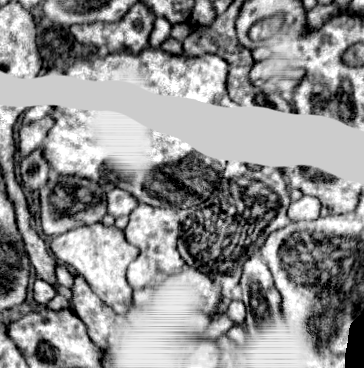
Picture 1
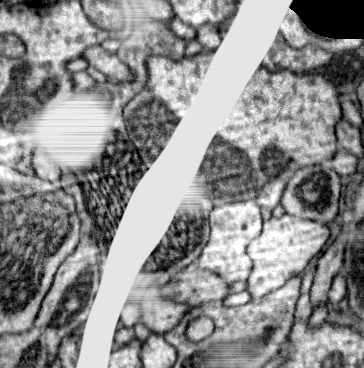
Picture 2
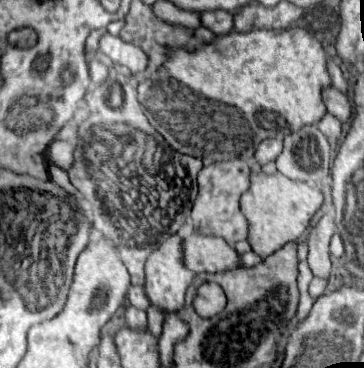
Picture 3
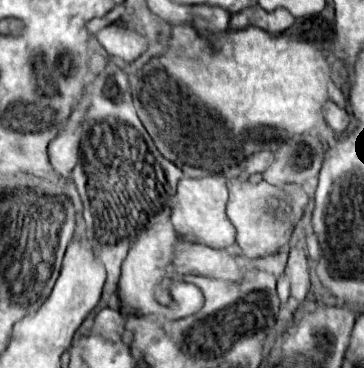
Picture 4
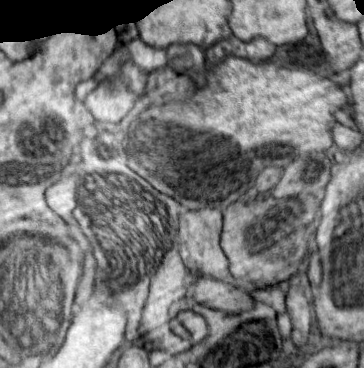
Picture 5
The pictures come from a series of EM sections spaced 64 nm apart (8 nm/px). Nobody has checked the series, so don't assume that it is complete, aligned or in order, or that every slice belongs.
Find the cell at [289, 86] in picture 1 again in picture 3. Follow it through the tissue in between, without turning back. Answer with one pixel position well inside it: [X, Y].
[98, 72]

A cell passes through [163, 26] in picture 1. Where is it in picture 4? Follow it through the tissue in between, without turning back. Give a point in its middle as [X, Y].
[215, 19]

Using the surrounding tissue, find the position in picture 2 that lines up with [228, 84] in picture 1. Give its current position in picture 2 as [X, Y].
[139, 81]

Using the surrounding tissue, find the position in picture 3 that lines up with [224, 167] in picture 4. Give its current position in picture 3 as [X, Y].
[242, 150]

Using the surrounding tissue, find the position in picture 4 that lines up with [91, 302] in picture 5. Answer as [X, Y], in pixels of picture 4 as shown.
[77, 257]

